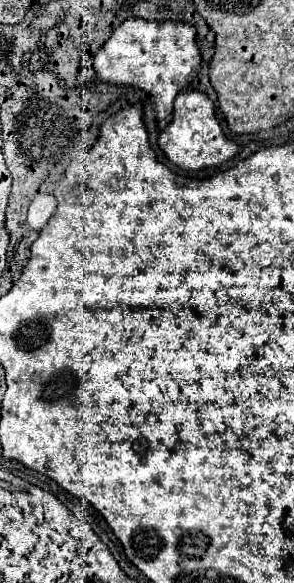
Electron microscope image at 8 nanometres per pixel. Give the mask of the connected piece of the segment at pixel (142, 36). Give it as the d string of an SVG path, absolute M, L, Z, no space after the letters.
M127 18L121 26L117 26L111 38L101 46L101 50L93 58L93 68L97 76L105 82L119 86L137 86L149 92L155 100L155 116L157 120L171 120L173 116L173 100L175 96L193 82L193 78L201 70L201 48L197 44L197 30L189 22L155 22L143 18Z

